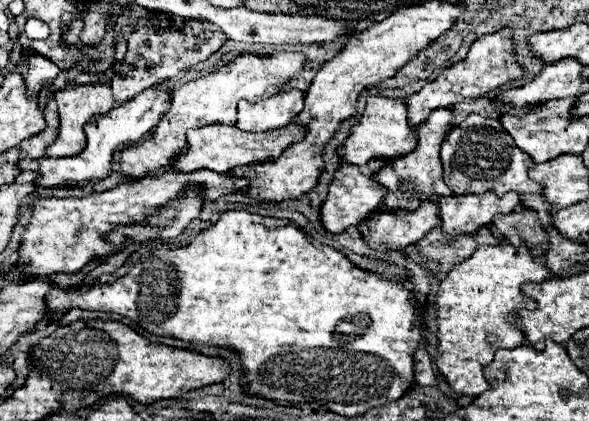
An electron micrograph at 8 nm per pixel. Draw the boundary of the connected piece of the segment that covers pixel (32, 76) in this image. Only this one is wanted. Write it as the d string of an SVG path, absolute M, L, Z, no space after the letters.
M41 54L29 56L29 70L27 70L27 74L25 74L29 92L31 92L31 94L41 92L43 84L49 84L59 72L61 72L59 66L53 64L49 58L45 58L45 56L41 56Z

